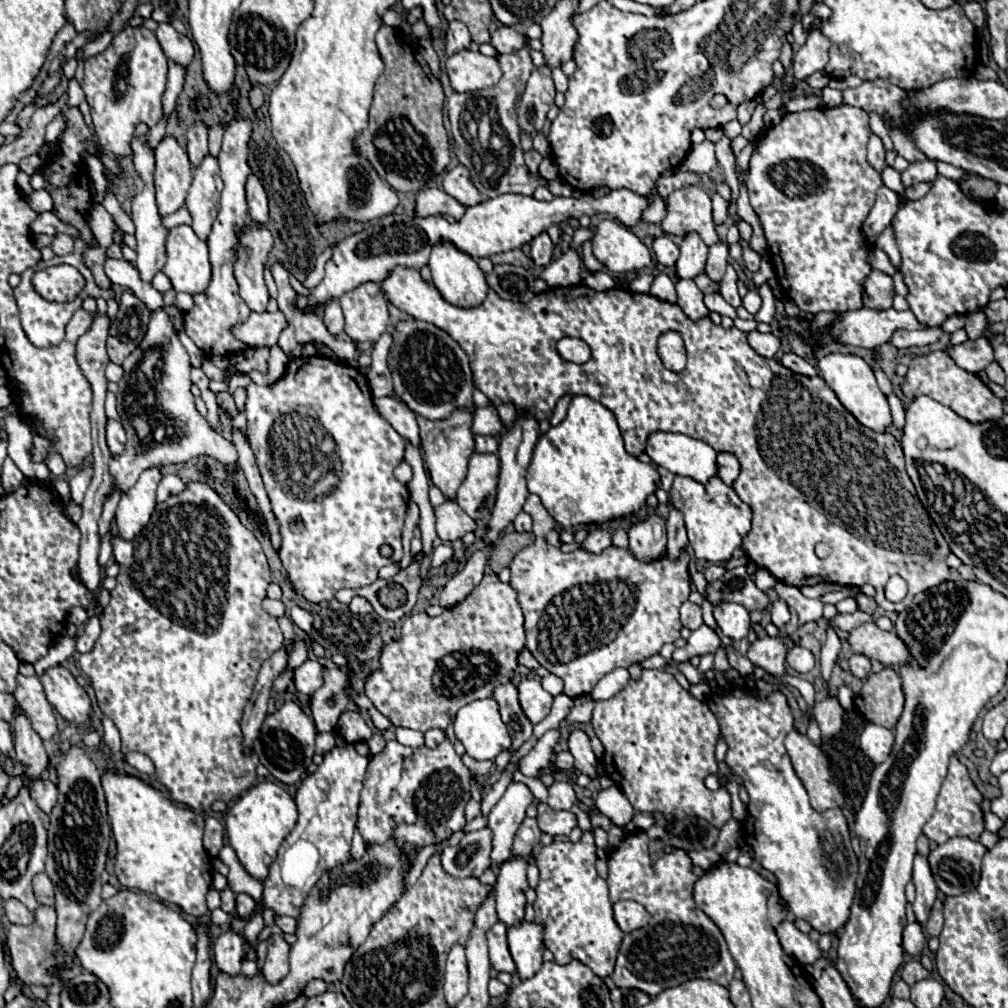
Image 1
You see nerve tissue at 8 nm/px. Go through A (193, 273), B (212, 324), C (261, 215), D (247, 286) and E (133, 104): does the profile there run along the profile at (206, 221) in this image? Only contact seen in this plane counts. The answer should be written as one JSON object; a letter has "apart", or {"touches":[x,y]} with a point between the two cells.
{"A":{"touches":[197,235]},"B":{"touches":[220,197]},"C":"apart","D":"apart","E":"apart"}

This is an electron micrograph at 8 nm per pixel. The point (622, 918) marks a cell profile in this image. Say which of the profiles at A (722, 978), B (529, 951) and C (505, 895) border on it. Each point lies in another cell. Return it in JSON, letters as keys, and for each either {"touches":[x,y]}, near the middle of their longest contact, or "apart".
{"A":{"touches":[643,907]},"B":"apart","C":"apart"}

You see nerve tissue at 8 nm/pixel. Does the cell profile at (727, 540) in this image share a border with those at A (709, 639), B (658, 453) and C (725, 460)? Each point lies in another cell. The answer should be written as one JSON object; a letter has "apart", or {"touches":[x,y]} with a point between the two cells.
{"A":"apart","B":{"touches":[695,479]},"C":{"touches":[722,481]}}

